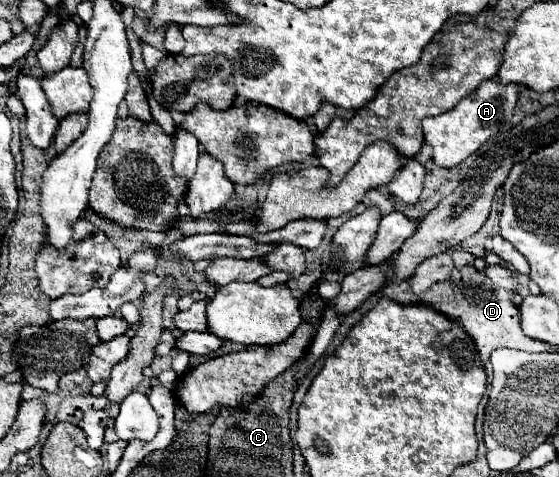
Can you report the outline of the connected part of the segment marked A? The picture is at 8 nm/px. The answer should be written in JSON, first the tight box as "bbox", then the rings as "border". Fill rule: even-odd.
{"bbox":[422,78,518,168],"border":[[[498,78],[484,80],[476,92],[462,98],[452,110],[422,120],[424,142],[432,146],[432,160],[440,168],[452,168],[474,154],[482,144],[500,132],[510,122],[514,106],[518,102],[518,86],[500,84]]]}

